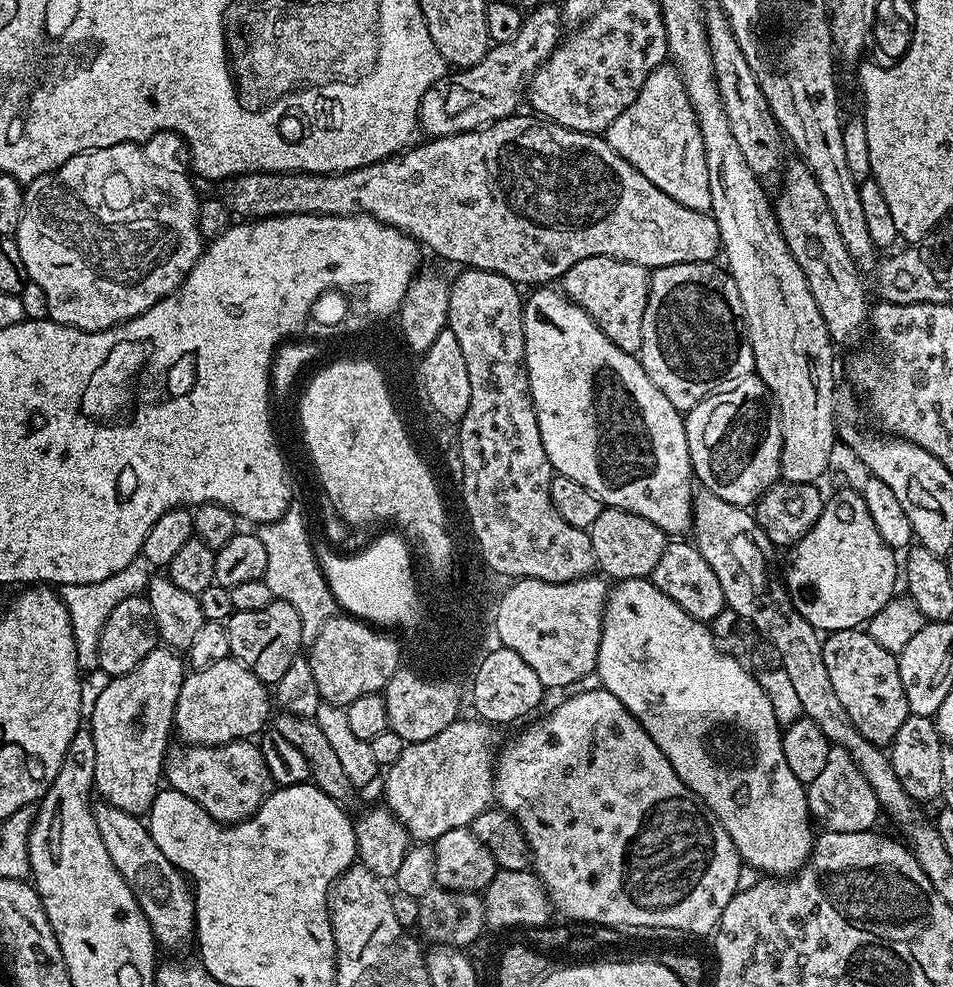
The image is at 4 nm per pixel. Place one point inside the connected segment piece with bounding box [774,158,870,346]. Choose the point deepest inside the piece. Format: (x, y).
(811, 235)

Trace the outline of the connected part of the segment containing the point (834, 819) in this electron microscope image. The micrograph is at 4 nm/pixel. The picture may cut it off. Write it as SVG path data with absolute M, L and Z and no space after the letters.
M832 747L830 754L826 754L822 774L807 785L806 791L809 813L819 823L821 820L829 832L867 832L877 827L876 819L882 816L878 798L874 798L874 790L870 790L870 782L866 782L862 770L858 770L854 758L850 758L844 748Z

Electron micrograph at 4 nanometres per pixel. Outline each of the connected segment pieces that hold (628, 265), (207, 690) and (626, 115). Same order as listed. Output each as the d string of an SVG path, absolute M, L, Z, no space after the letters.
M609 256L582 258L561 276L558 284L565 296L573 300L623 352L639 353L642 346L642 314L648 305L649 269L634 262L615 260Z
M227 658L185 675L176 703L174 732L188 746L247 740L265 731L268 704L270 708L270 692L266 685L246 665Z
M671 63L661 64L648 75L638 98L634 98L618 118L614 118L606 139L619 156L646 174L658 190L670 194L674 202L682 202L682 206L690 206L690 210L711 213L710 174L706 170L704 143L696 111L686 94L684 79Z

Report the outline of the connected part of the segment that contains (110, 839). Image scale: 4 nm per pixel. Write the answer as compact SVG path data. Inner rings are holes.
M103 802L97 803L94 811L106 854L110 854L110 862L114 862L126 886L130 886L142 914L146 914L157 945L168 952L191 949L196 930L196 897L184 873L172 865L162 850L158 850L154 838L150 838L147 823L141 817L131 816L126 810L118 810Z

